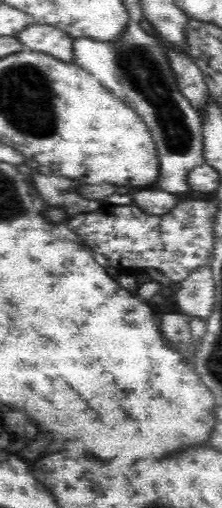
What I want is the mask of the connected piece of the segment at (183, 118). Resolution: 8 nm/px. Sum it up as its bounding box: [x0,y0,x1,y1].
[73,22,205,196]

